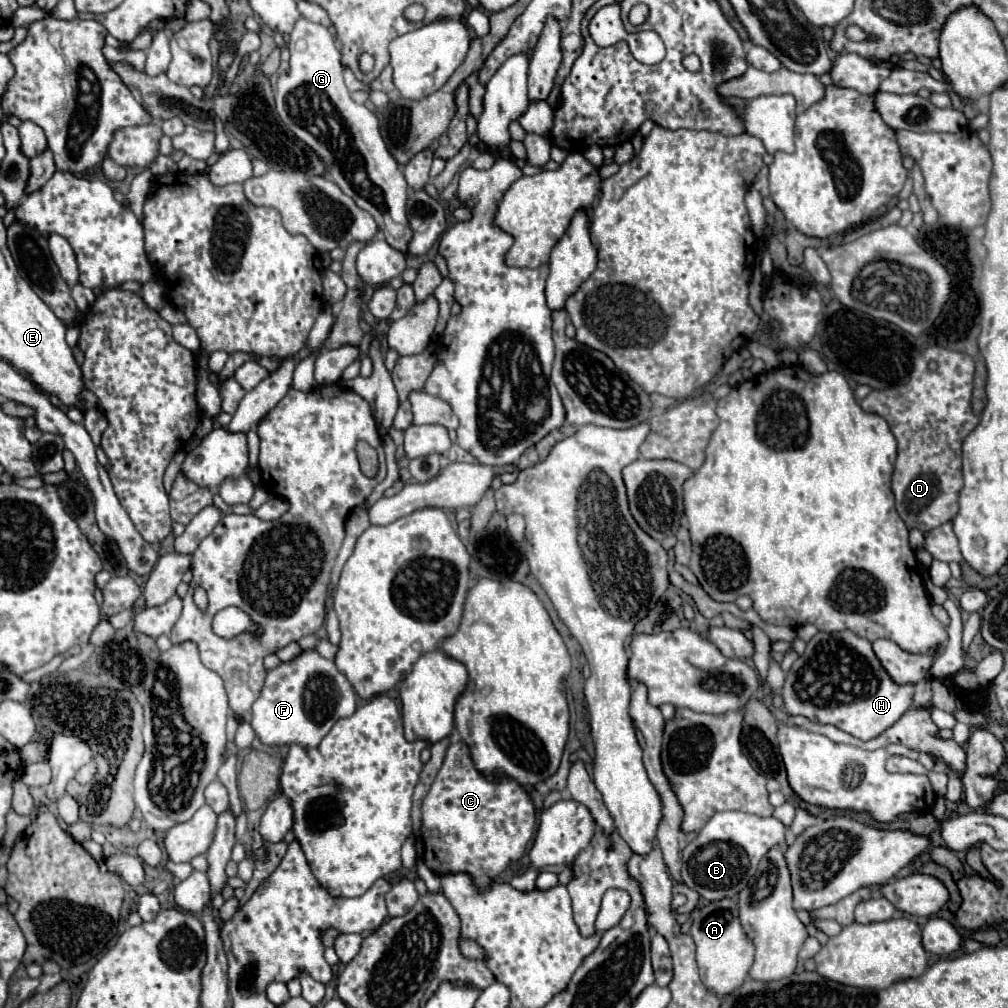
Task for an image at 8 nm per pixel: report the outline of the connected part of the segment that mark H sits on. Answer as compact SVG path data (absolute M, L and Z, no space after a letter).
M820 631L788 671L782 697L788 715L802 715L814 723L834 725L840 731L868 741L892 727L910 709L914 687L896 687L896 683L888 679L870 641L852 635L852 631Z

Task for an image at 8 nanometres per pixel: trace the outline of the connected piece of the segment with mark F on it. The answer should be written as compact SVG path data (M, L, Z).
M302 651L296 659L282 663L266 675L264 689L252 705L252 729L264 745L302 745L316 747L334 723L356 711L356 693L350 681L336 669L334 661L324 659L318 651Z

